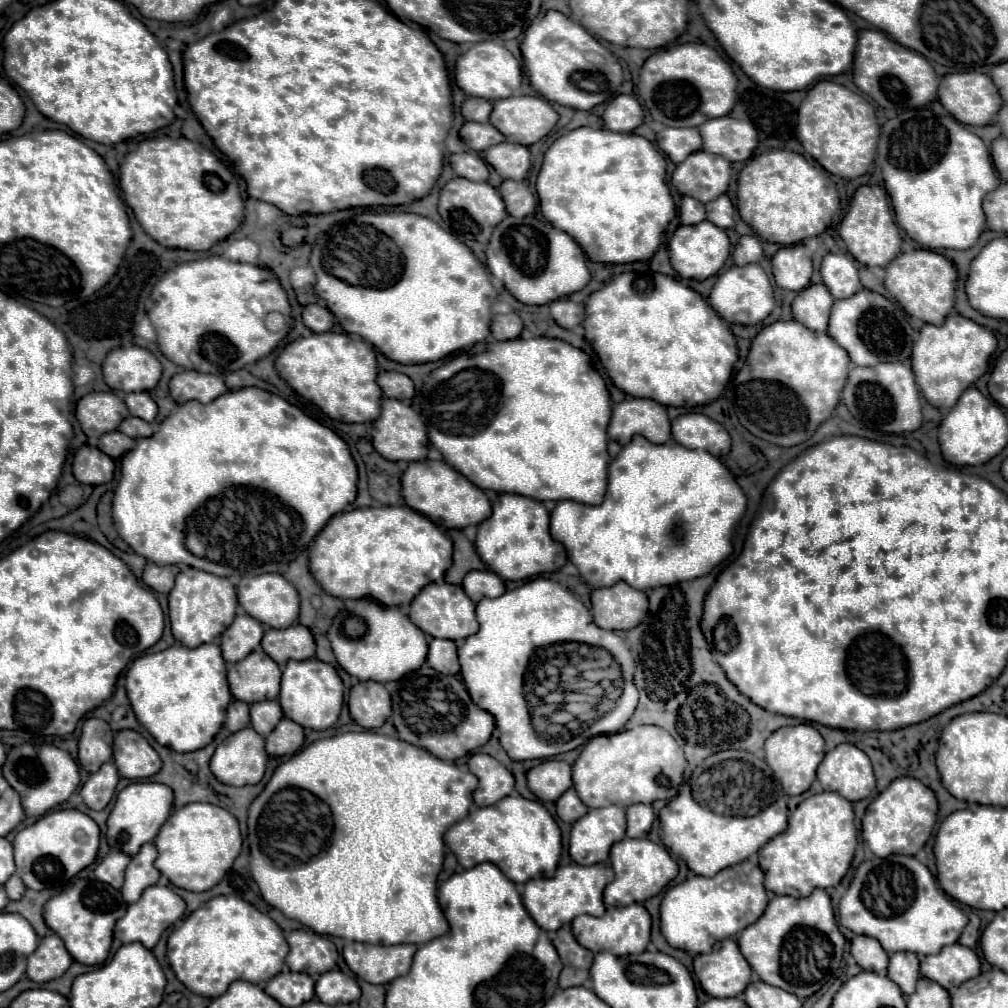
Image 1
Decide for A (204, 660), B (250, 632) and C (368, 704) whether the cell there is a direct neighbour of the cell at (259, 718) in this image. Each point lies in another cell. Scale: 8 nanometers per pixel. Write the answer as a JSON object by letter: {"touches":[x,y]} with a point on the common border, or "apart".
{"A":"apart","B":"apart","C":"apart"}

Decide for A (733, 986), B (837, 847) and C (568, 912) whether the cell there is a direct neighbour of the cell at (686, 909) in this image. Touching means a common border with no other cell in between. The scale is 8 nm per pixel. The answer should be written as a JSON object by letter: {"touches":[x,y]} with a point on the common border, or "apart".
{"A":{"touches":[715,943]},"B":{"touches":[763,876]},"C":"apart"}

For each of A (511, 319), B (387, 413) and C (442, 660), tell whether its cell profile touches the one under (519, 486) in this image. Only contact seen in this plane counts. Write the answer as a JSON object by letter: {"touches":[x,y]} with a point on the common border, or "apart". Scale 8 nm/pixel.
{"A":{"touches":[506,339]},"B":{"touches":[427,431]},"C":"apart"}

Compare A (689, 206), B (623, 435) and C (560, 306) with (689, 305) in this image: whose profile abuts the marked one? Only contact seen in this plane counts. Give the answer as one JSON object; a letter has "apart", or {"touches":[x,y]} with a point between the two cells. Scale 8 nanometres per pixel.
{"A":"apart","B":{"touches":[648,398]},"C":{"touches":[584,313]}}

